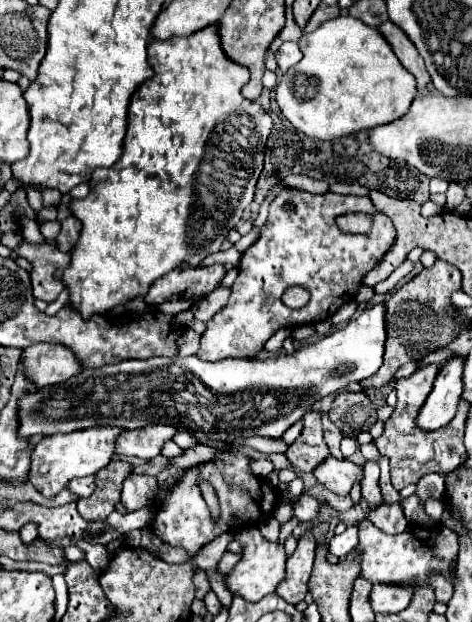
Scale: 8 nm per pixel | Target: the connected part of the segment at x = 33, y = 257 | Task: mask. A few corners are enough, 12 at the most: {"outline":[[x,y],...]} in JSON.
{"outline":[[20,243],[16,253],[34,265],[34,297],[48,303],[64,289],[56,271],[70,253],[50,243]]}

